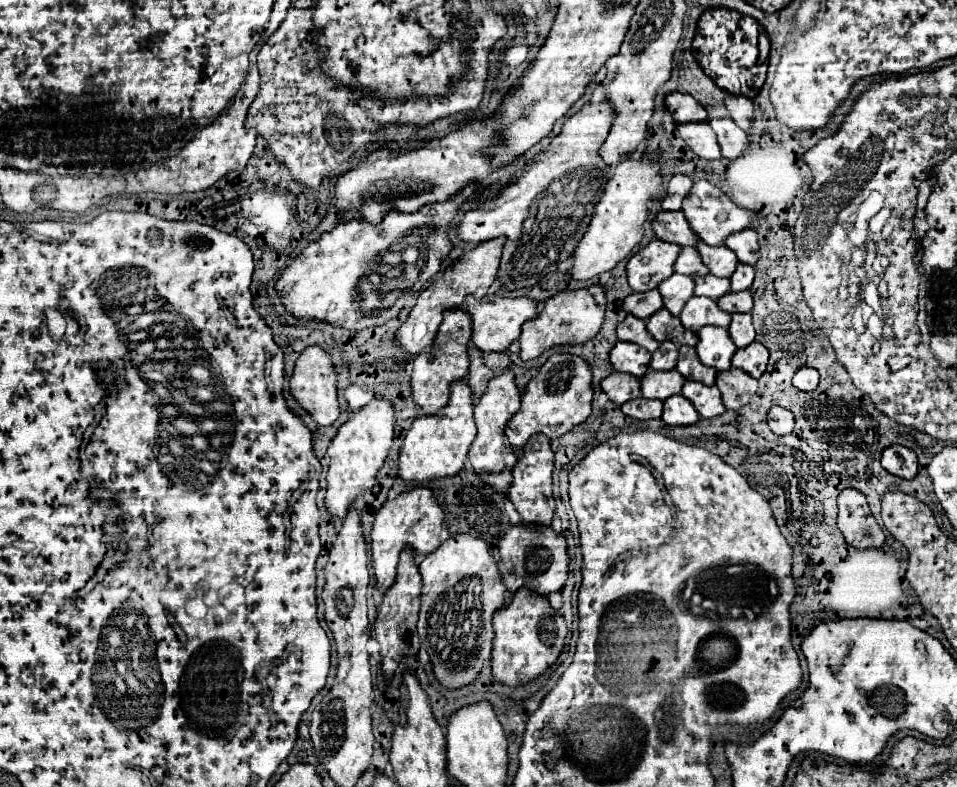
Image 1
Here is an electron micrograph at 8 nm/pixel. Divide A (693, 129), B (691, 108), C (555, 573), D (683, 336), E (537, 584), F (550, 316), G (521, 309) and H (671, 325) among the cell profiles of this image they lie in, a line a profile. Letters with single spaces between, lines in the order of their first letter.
A
B
C E
D H
F
G

